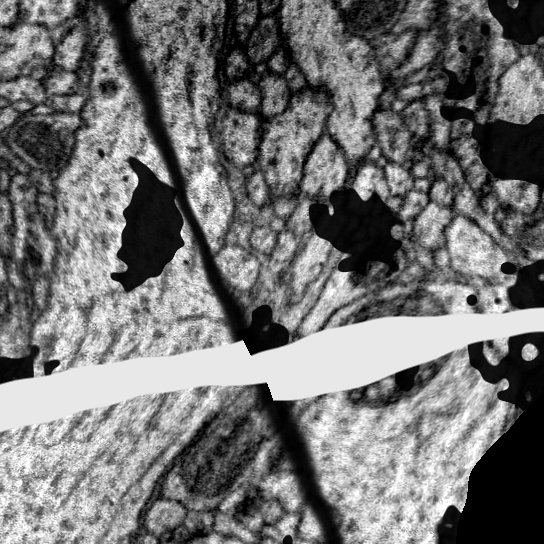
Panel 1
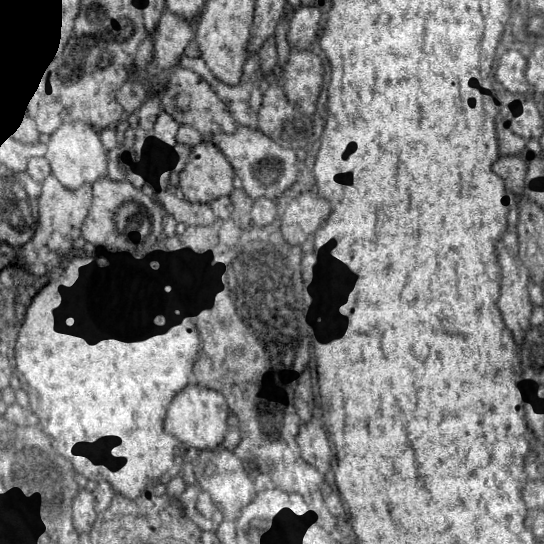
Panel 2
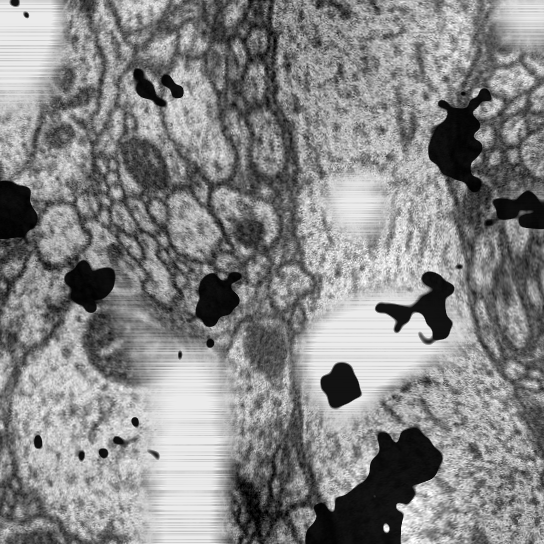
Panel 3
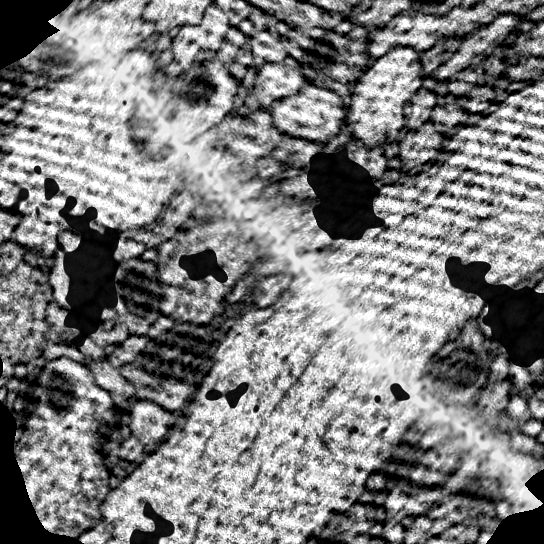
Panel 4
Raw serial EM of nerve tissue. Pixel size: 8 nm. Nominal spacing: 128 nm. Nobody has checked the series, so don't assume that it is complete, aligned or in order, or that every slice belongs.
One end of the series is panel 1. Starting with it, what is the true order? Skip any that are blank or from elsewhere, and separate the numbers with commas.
1, 4, 3, 2

